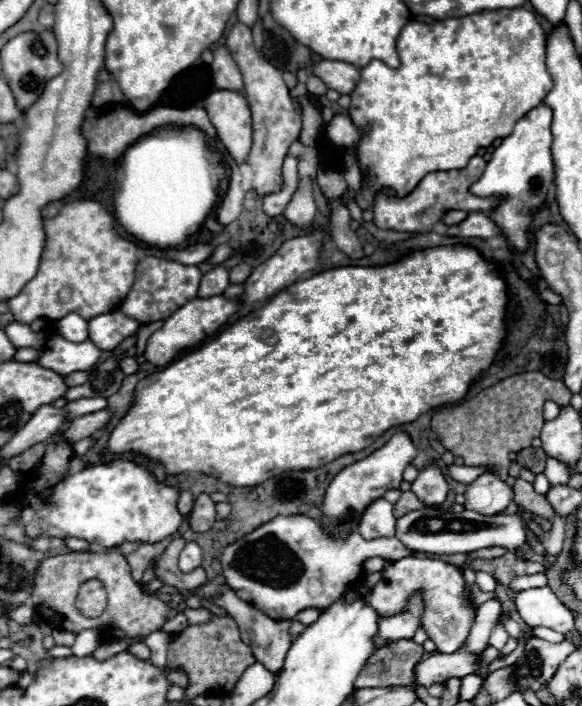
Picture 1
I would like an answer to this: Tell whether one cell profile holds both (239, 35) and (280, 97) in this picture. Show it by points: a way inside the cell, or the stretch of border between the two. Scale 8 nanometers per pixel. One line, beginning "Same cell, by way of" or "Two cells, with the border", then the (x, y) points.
Same cell, by way of (257, 63)

